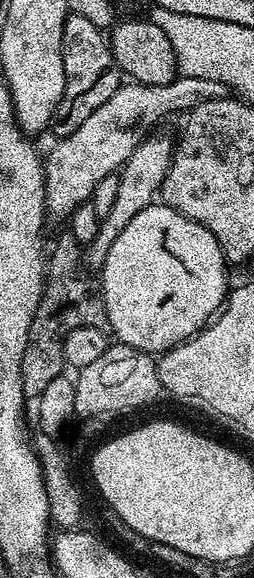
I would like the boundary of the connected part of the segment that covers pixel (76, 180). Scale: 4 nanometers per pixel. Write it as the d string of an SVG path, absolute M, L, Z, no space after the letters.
M182 75L176 76L174 81L170 81L169 83L165 83L164 85L140 85L138 83L123 83L120 84L120 87L117 91L113 91L113 95L109 95L109 99L105 99L105 103L101 103L101 107L97 107L97 111L93 111L93 115L89 115L89 119L85 119L85 123L81 123L81 131L73 131L69 134L68 137L60 137L58 140L56 140L54 143L55 146L52 147L51 150L48 151L48 153L45 153L45 160L43 163L43 178L45 179L45 199L47 200L47 212L50 214L52 218L54 217L63 217L63 219L70 218L71 213L74 209L77 208L78 205L82 205L85 203L85 193L90 193L90 191L85 191L85 187L97 187L97 183L101 183L101 179L105 179L105 175L109 175L110 173L118 173L120 169L123 168L123 164L129 159L129 155L133 155L133 151L139 146L140 141L143 140L144 137L148 136L152 132L151 127L159 120L162 119L162 117L167 117L170 115L170 113L180 113L180 115L186 114L188 111L197 108L201 103L207 103L209 101L212 101L213 99L225 99L229 97L229 90L225 87L225 83L217 83L217 79L197 79L196 77L185 77Z

